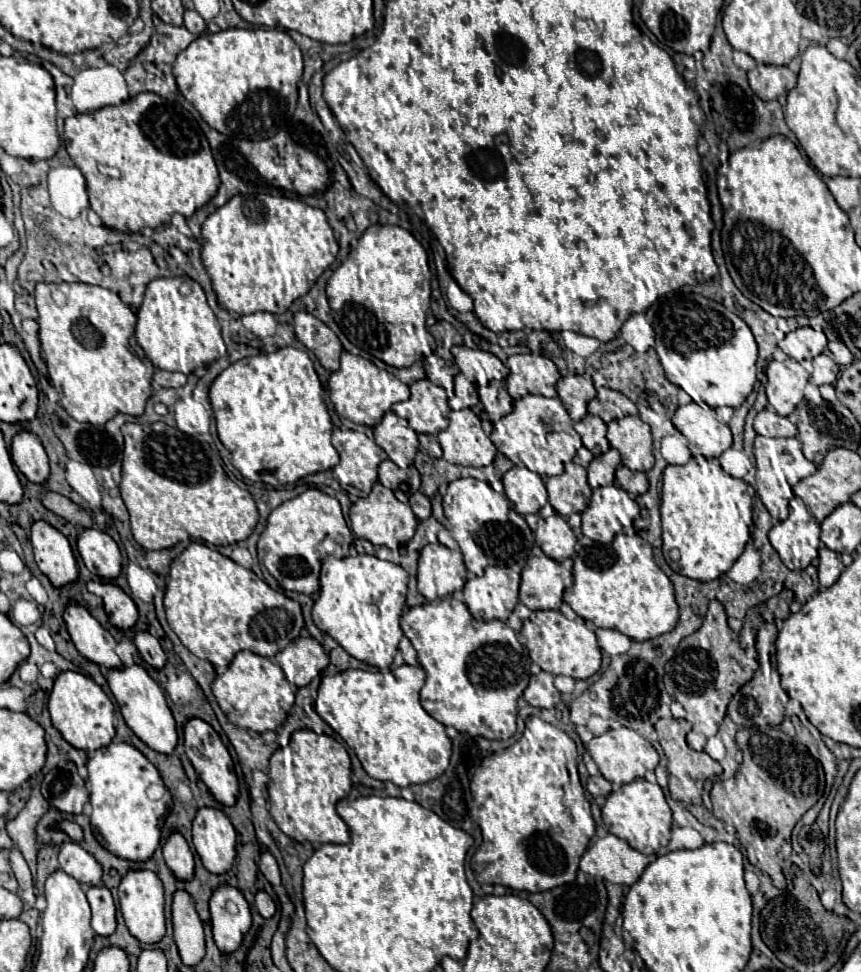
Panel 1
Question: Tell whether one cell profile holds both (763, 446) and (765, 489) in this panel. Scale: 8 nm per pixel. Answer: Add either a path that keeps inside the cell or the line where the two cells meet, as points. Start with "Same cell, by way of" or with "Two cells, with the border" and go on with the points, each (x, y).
Same cell, by way of (767, 468)

